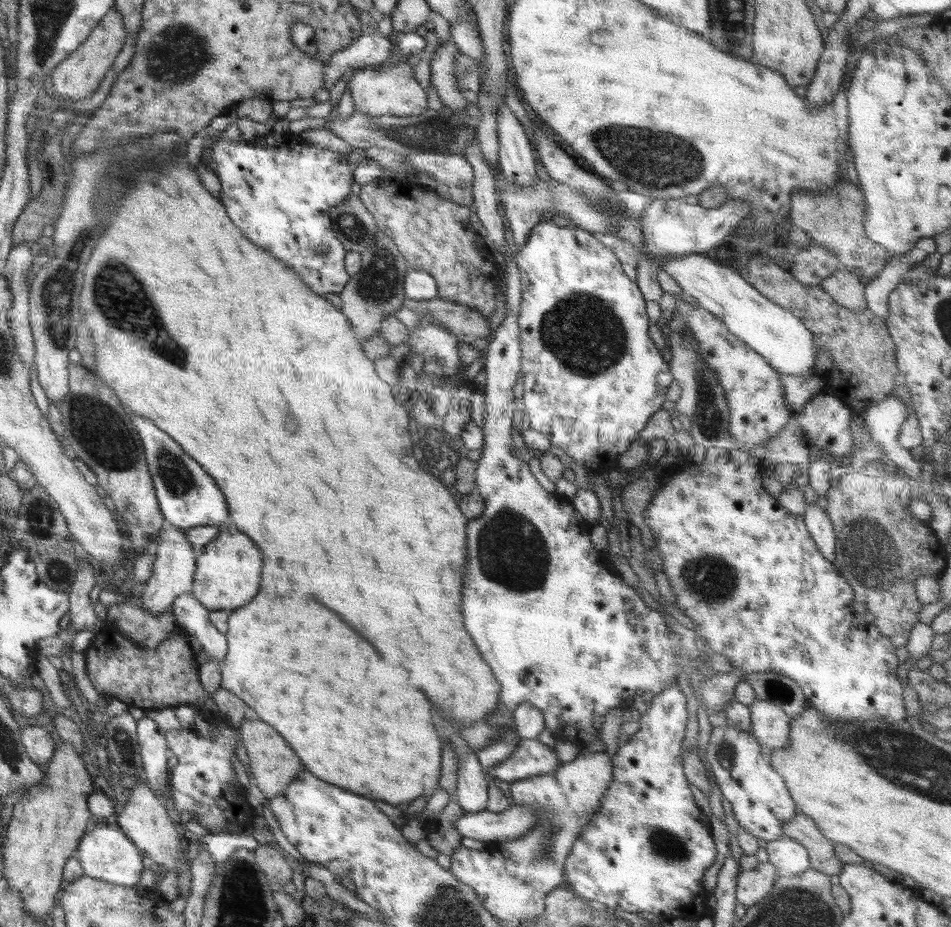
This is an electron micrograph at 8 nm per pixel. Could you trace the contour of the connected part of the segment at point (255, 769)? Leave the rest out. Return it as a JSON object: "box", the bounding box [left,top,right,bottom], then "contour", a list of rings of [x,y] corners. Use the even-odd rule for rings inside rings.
{"box":[239,719,305,799],"contour":[[[242,719],[239,735],[246,747],[248,758],[250,758],[251,775],[254,776],[260,792],[267,799],[280,796],[286,790],[286,787],[297,778],[297,772],[305,768],[287,740],[263,720]]]}

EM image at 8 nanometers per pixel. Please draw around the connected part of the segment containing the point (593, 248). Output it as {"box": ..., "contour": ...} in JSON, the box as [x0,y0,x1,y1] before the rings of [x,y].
{"box":[515,220,674,469],"contour":[[[550,220],[548,221],[540,221],[530,234],[528,235],[527,241],[523,244],[521,249],[517,250],[515,254],[515,263],[518,267],[518,272],[520,273],[520,282],[522,285],[521,290],[521,303],[519,306],[519,313],[518,313],[518,327],[520,327],[520,348],[522,353],[522,360],[521,360],[521,371],[524,373],[524,377],[522,377],[522,386],[524,386],[524,394],[522,396],[522,402],[524,402],[524,408],[526,408],[523,413],[530,418],[530,428],[532,430],[541,432],[544,436],[547,436],[550,439],[551,444],[554,446],[558,446],[558,448],[562,448],[568,456],[573,458],[574,462],[578,464],[582,464],[588,469],[593,469],[599,463],[604,463],[605,460],[611,458],[616,459],[620,456],[623,452],[628,450],[628,447],[634,443],[634,441],[638,438],[638,434],[641,430],[644,430],[646,423],[649,421],[649,418],[655,413],[662,409],[662,404],[666,401],[666,393],[668,392],[670,384],[674,381],[673,374],[671,373],[668,357],[665,353],[661,352],[659,348],[654,345],[654,342],[648,336],[648,315],[646,314],[646,299],[644,295],[641,293],[639,286],[636,282],[634,282],[631,278],[628,278],[627,274],[624,274],[623,266],[621,262],[618,260],[618,257],[614,254],[613,250],[610,250],[607,246],[604,246],[594,235],[593,233],[589,233],[584,229],[563,229],[560,226],[551,223]]]}

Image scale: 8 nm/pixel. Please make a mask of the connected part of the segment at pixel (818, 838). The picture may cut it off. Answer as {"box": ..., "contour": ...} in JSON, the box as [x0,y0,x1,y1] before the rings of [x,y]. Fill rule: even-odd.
{"box":[782,813,845,877],"contour":[[[796,813],[783,822],[782,834],[802,843],[809,852],[809,863],[814,870],[830,877],[840,874],[845,863],[835,857],[833,842],[820,832],[812,818]]]}

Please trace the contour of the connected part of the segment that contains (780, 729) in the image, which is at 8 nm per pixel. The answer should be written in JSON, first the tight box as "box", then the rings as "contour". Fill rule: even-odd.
{"box":[750,698,792,751],"contour":[[[758,698],[750,703],[751,733],[766,751],[783,749],[789,743],[792,718],[778,705]]]}

